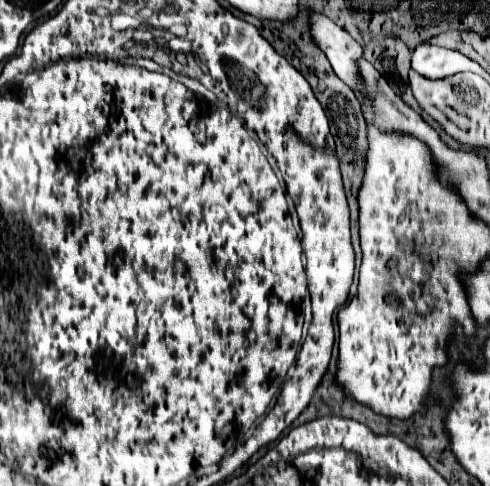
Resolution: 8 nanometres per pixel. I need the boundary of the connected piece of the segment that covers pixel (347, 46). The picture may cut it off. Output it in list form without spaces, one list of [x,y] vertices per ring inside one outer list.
[[[314,13],[310,17],[312,23],[312,37],[318,43],[318,47],[326,53],[334,73],[352,89],[360,89],[364,93],[364,81],[356,77],[356,61],[362,57],[362,47],[338,25],[334,25],[328,17]]]

